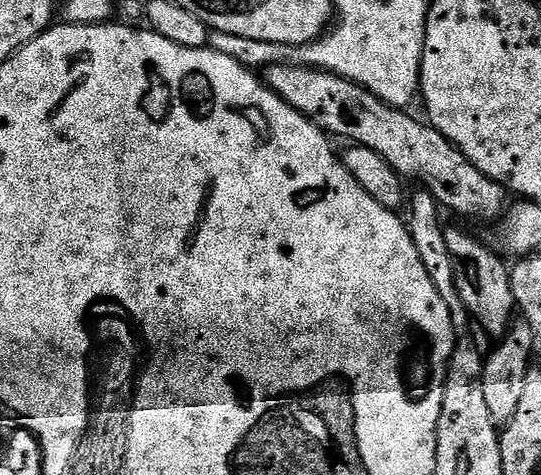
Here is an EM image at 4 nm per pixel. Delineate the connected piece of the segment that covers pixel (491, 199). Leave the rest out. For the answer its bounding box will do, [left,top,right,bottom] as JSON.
[264,64,507,221]

